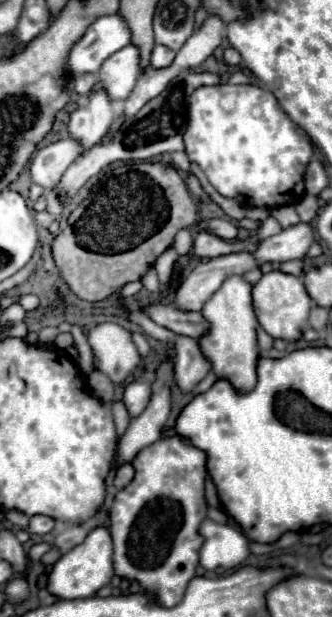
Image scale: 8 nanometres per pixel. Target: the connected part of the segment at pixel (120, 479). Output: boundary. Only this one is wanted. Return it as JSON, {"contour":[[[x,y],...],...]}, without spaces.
{"contour":[[[119,464],[119,468],[117,468],[117,474],[115,474],[115,488],[119,490],[119,488],[125,488],[131,480],[133,480],[133,476],[135,476],[135,470],[133,470],[133,466],[131,464]]]}

